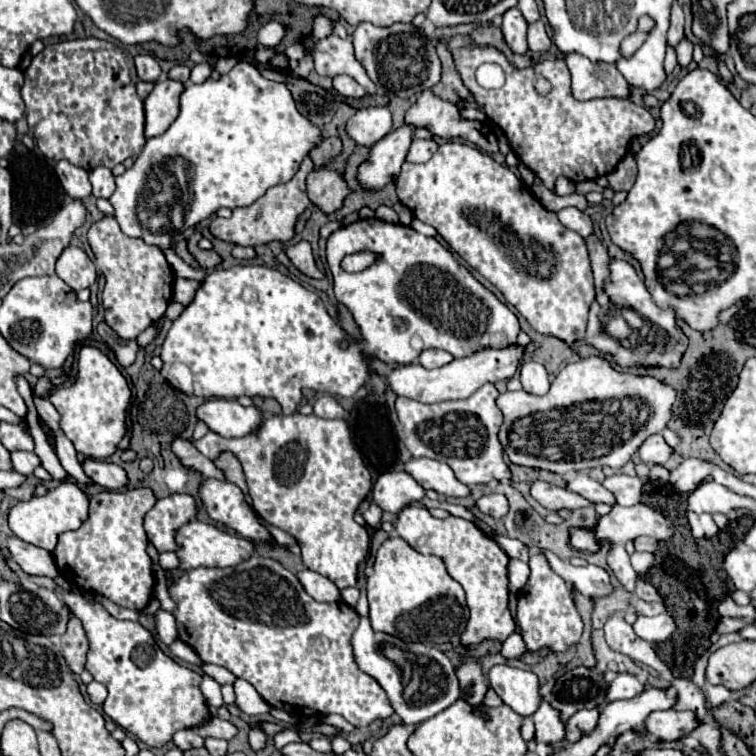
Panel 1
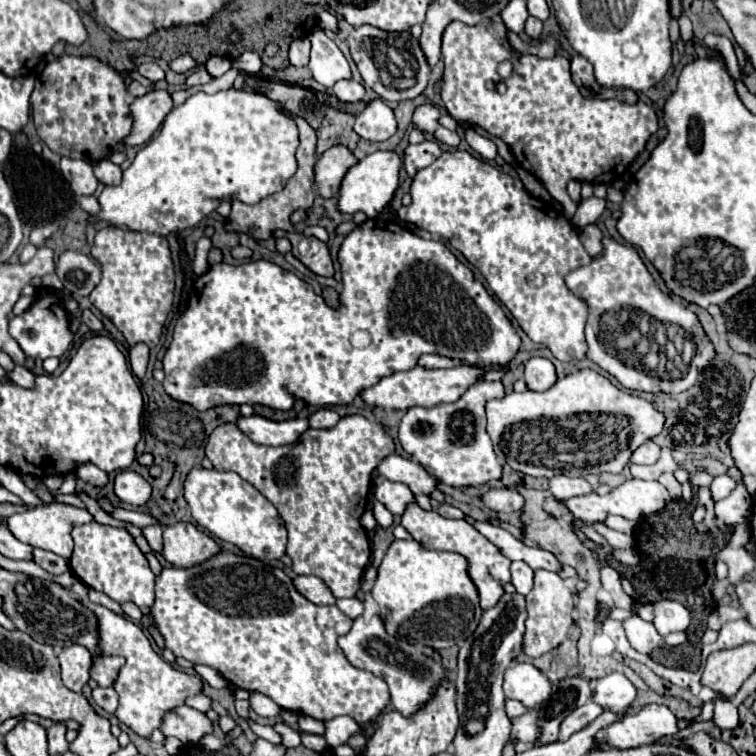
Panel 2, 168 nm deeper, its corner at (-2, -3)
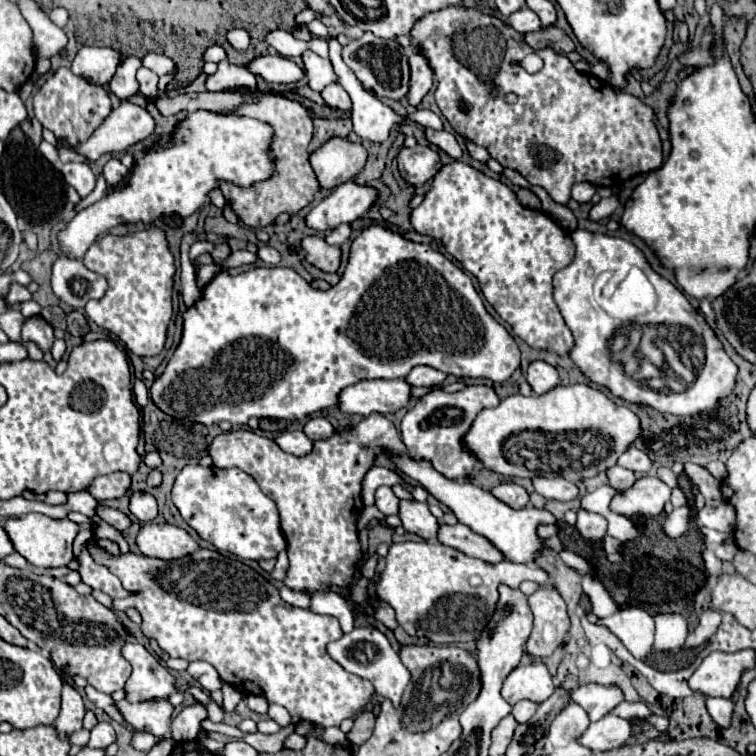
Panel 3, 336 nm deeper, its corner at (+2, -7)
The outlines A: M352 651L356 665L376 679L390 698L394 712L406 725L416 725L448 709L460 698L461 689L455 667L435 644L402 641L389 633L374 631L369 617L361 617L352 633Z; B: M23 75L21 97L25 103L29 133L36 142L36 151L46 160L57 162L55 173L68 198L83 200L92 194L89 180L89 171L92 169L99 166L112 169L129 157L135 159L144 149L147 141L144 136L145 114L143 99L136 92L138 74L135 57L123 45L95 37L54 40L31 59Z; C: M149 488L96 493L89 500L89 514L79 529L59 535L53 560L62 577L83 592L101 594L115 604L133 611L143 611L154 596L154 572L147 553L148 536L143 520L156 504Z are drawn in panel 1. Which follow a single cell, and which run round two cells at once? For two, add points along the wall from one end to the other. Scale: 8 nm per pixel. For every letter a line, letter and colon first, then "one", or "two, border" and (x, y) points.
A: one
B: two, border (57, 162), (60, 159), (68, 160), (88, 171)
C: one

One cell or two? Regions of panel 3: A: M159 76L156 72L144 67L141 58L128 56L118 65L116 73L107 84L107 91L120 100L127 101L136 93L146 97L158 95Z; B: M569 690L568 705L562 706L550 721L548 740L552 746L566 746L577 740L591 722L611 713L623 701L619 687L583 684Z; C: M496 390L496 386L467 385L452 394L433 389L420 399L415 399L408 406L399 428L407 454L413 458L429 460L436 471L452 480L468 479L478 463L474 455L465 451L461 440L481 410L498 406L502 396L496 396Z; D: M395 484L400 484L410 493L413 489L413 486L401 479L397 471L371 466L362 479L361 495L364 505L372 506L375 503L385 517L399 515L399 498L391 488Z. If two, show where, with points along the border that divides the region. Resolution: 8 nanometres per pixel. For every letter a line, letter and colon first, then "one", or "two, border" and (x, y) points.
A: two, border (141, 64), (136, 71), (139, 92)
B: two, border (571, 702), (577, 703), (582, 708), (590, 722)
C: one
D: two, border (391, 486), (381, 485), (374, 492), (374, 502)

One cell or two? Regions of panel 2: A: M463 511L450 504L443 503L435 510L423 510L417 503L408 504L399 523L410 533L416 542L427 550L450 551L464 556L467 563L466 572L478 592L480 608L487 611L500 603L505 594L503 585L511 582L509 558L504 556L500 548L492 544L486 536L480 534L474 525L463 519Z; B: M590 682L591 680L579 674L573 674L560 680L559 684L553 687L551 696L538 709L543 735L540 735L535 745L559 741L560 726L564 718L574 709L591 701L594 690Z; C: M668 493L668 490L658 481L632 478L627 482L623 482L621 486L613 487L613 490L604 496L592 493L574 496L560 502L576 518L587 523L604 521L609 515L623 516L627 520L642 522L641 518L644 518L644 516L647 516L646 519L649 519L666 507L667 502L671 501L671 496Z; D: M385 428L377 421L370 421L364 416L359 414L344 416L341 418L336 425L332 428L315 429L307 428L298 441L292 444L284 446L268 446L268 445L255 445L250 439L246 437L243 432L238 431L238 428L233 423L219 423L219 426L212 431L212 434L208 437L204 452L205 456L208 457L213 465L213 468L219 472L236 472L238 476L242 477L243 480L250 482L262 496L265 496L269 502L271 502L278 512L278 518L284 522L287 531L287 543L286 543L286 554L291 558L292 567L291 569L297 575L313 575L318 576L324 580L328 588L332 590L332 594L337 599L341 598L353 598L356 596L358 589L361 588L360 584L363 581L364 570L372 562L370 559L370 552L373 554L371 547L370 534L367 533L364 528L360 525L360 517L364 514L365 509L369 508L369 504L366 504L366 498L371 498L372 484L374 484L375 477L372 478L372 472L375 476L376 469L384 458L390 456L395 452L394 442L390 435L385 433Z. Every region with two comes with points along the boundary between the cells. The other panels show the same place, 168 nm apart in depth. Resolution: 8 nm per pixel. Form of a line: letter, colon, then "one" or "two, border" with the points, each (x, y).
A: two, border (437, 510), (444, 517), (462, 519)
B: one
C: one
D: one

